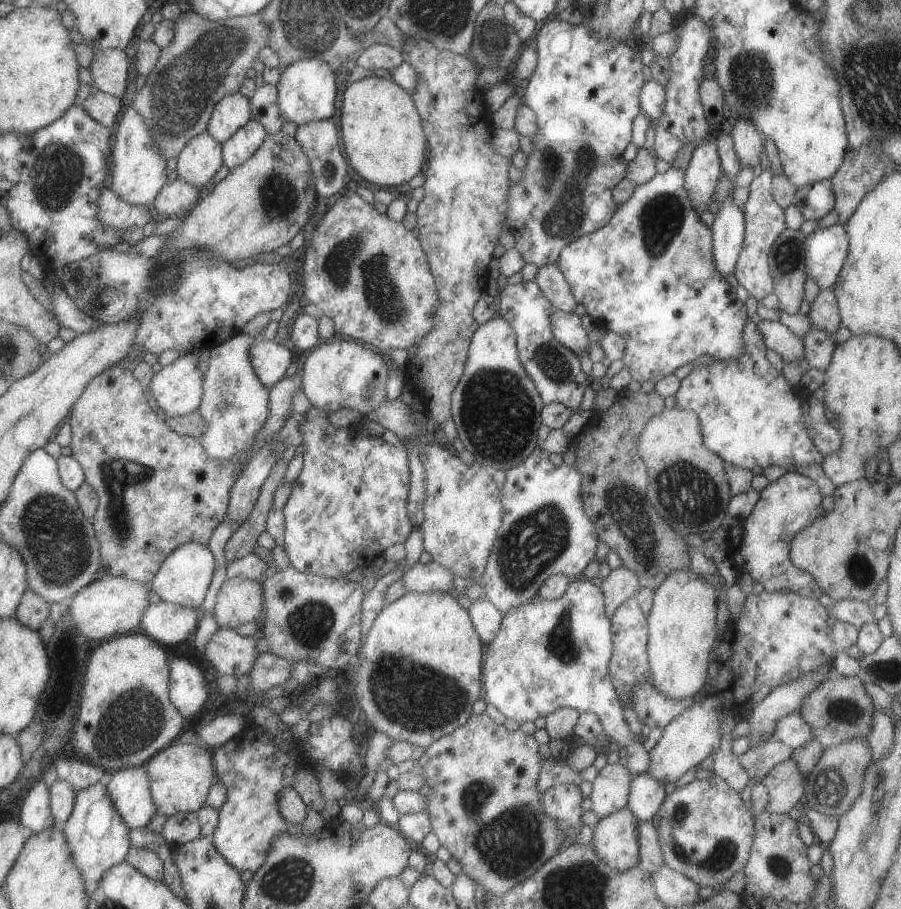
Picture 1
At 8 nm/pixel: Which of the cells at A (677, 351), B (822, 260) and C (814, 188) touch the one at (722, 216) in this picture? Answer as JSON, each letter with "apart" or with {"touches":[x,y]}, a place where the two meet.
{"A":{"touches":[712,255]},"B":"apart","C":"apart"}

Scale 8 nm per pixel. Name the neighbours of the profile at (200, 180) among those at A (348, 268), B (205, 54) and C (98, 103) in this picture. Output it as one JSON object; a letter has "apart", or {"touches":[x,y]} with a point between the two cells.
{"A":"apart","B":{"touches":[189,141]},"C":"apart"}

